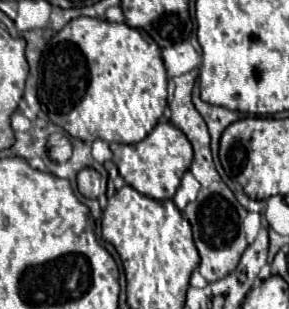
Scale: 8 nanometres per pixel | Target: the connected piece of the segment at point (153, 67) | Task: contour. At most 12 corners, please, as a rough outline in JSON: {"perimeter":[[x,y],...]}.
{"perimeter":[[77,17],[39,101],[75,139],[139,143],[167,107],[143,29]]}

